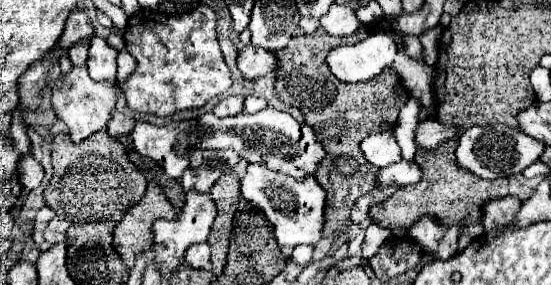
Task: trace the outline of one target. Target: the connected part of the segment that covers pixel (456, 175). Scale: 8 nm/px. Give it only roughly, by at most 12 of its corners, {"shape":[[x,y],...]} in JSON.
{"shape":[[456,146],[418,150],[422,180],[370,208],[382,228],[472,224],[488,198],[508,196],[508,180],[482,180],[456,164]]}

